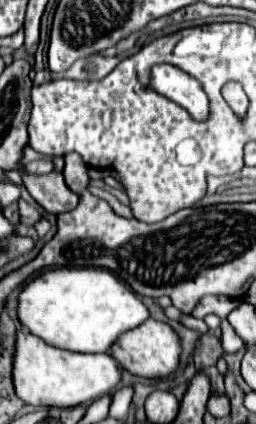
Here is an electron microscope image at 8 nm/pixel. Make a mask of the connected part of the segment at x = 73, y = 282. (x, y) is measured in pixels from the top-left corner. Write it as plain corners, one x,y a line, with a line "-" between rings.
64,266
46,268
19,294
21,324
27,326
35,336
43,338
47,344
53,344
57,348
65,348
71,352
107,352
109,346
113,346
113,342
117,342
119,334
137,328
139,324
143,324
149,318
151,318
151,314
149,314
147,306
133,292
133,288
104,268

